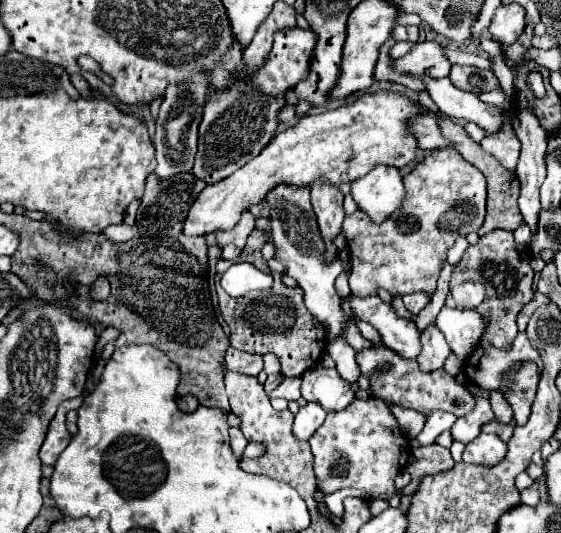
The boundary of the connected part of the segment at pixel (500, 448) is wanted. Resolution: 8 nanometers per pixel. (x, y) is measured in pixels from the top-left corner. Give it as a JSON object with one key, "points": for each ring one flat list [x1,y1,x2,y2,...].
{"points":[[481,434,467,444,463,452,463,462,477,466,495,466,505,458,505,454,507,454,505,442,501,442,493,434]]}

